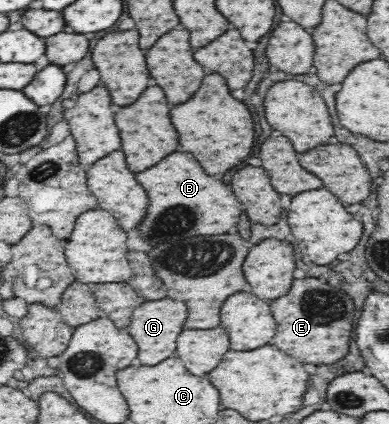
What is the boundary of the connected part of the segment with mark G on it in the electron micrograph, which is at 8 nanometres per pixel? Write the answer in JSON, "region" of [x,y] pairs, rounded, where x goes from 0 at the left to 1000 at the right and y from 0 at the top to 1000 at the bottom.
{"region":[[[437,700],[411,705],[411,710],[375,710],[344,726],[339,757],[326,778],[360,818],[355,847],[365,861],[401,861],[447,837],[458,785],[470,778],[478,748],[478,719],[468,710],[447,710]]]}

